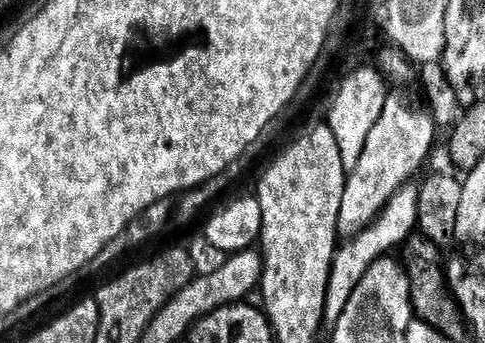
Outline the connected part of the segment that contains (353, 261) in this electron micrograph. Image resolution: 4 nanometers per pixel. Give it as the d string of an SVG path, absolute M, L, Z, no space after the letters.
M408 184L401 187L389 200L378 218L366 230L361 231L354 238L346 239L336 249L335 258L331 261L331 275L327 285L327 299L325 300L325 312L323 313L324 319L328 323L333 324L339 319L345 304L349 304L349 296L353 296L353 288L357 288L361 276L365 276L365 272L369 272L372 264L379 258L398 251L406 243L407 239L416 233L419 224L419 217L417 216L418 203L418 185Z

